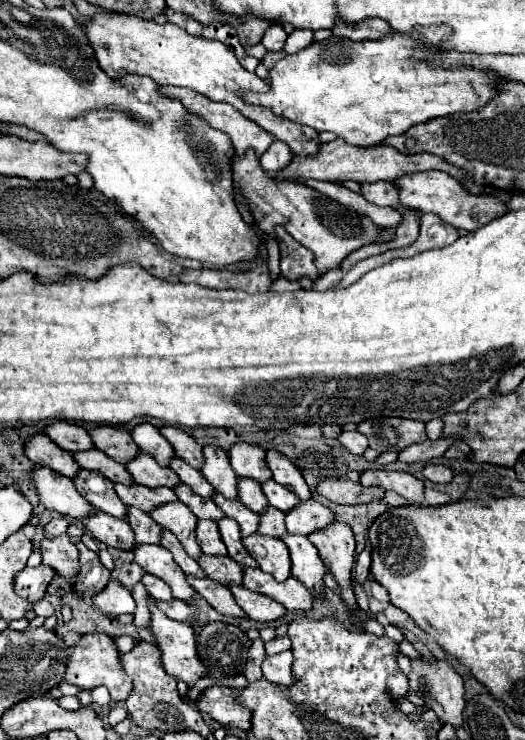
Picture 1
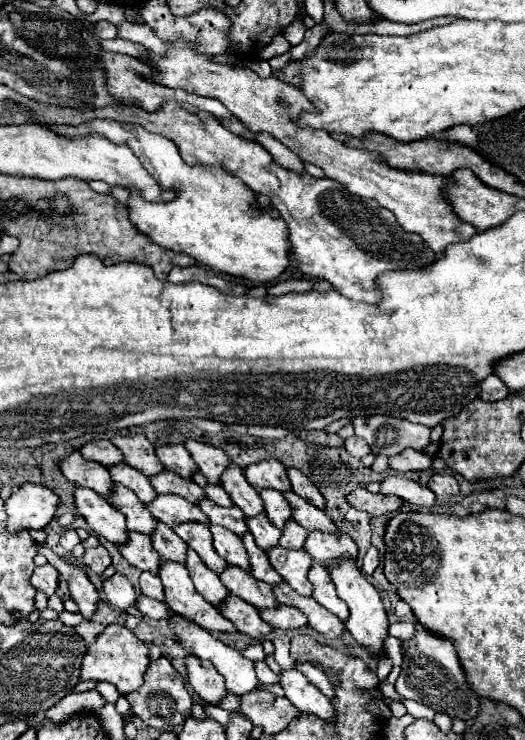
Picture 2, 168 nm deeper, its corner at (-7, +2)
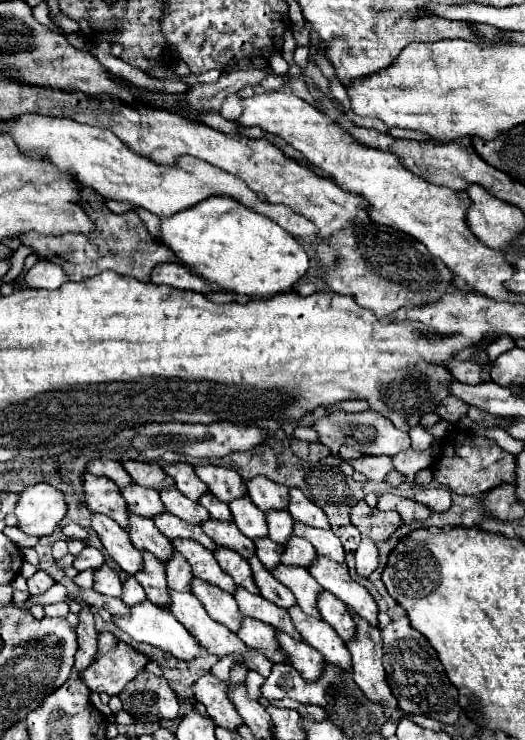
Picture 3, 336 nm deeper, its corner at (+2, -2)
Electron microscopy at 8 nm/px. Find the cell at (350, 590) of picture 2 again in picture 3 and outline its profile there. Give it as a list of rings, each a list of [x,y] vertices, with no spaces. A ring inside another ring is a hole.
[[[351,613],[355,617],[357,635],[353,641],[347,643],[351,657],[353,657],[353,679],[357,687],[363,691],[363,695],[379,703],[381,707],[399,709],[397,699],[391,695],[391,689],[387,687],[385,671],[383,671],[383,643],[379,629],[371,627],[365,619],[361,619],[357,613]]]

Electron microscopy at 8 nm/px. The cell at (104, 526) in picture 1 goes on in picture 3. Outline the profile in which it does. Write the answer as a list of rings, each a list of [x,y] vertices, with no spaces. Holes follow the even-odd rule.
[[[143,553],[143,565],[145,569],[135,575],[135,579],[141,583],[141,587],[147,593],[147,599],[151,603],[159,603],[161,607],[169,607],[169,595],[167,595],[167,579],[165,579],[165,565],[155,559],[151,553]]]

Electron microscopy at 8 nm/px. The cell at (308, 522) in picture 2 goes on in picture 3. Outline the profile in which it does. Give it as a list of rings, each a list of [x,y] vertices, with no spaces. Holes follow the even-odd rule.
[[[295,523],[295,535],[307,539],[319,555],[325,555],[327,559],[335,563],[345,563],[345,551],[341,541],[333,535],[333,531],[325,529],[315,529],[315,527],[305,527],[303,523]]]

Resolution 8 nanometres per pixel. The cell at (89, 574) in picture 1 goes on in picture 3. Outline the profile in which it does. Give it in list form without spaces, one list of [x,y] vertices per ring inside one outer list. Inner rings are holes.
[[[85,545],[85,549],[75,557],[73,567],[75,567],[77,571],[85,571],[85,569],[97,569],[97,567],[101,567],[103,563],[105,563],[103,553],[101,553],[99,549],[95,549],[95,547]]]

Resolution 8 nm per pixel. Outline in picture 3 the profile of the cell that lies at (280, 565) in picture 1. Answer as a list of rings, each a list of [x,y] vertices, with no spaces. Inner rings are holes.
[[[279,565],[273,571],[275,579],[279,579],[283,585],[287,585],[291,589],[291,593],[297,597],[297,605],[311,617],[321,619],[319,609],[317,609],[317,597],[319,591],[323,591],[319,587],[319,583],[311,577],[311,573],[303,567],[289,567],[289,565]]]

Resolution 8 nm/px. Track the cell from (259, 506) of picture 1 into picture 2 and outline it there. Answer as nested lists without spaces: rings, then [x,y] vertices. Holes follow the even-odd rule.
[[[260,491],[260,497],[264,501],[264,511],[266,511],[268,519],[272,521],[272,525],[276,525],[280,529],[292,517],[290,505],[286,503],[286,499],[282,497],[280,491]]]

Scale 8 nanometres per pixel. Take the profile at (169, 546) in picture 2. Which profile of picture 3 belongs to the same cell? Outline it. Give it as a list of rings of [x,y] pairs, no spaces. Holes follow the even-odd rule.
[[[177,551],[173,553],[171,561],[165,563],[165,571],[167,571],[167,581],[169,581],[171,589],[191,591],[191,579],[193,579],[191,567],[189,567],[189,563],[185,563],[185,559]]]

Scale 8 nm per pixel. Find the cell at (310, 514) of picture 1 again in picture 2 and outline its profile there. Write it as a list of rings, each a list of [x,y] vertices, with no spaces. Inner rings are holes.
[[[308,531],[304,549],[312,555],[312,559],[316,559],[322,565],[326,565],[328,561],[332,561],[334,557],[340,557],[340,555],[350,555],[350,557],[358,555],[354,539],[342,531],[340,531],[340,535]]]

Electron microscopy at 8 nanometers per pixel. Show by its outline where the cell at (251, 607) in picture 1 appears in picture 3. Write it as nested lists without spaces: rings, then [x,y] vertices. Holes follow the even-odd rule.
[[[277,631],[277,641],[281,649],[289,655],[291,665],[299,671],[299,675],[305,681],[313,683],[319,679],[319,675],[323,673],[323,661],[325,661],[323,655],[319,655],[319,651],[309,647],[305,641],[297,641],[281,631]]]

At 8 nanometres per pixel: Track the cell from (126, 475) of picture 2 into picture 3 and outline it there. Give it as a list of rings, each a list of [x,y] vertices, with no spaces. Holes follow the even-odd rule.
[[[133,483],[129,487],[123,487],[121,493],[129,505],[129,511],[135,515],[143,515],[147,519],[153,519],[155,515],[165,511],[163,501],[159,499],[159,493],[155,489],[147,489],[147,487]]]

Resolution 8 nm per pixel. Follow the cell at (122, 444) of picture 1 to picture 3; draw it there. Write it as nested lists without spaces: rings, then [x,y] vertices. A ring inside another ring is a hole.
[[[123,461],[125,471],[133,477],[141,487],[151,487],[161,491],[163,487],[173,487],[173,479],[157,465],[157,463],[139,463],[139,461]]]

